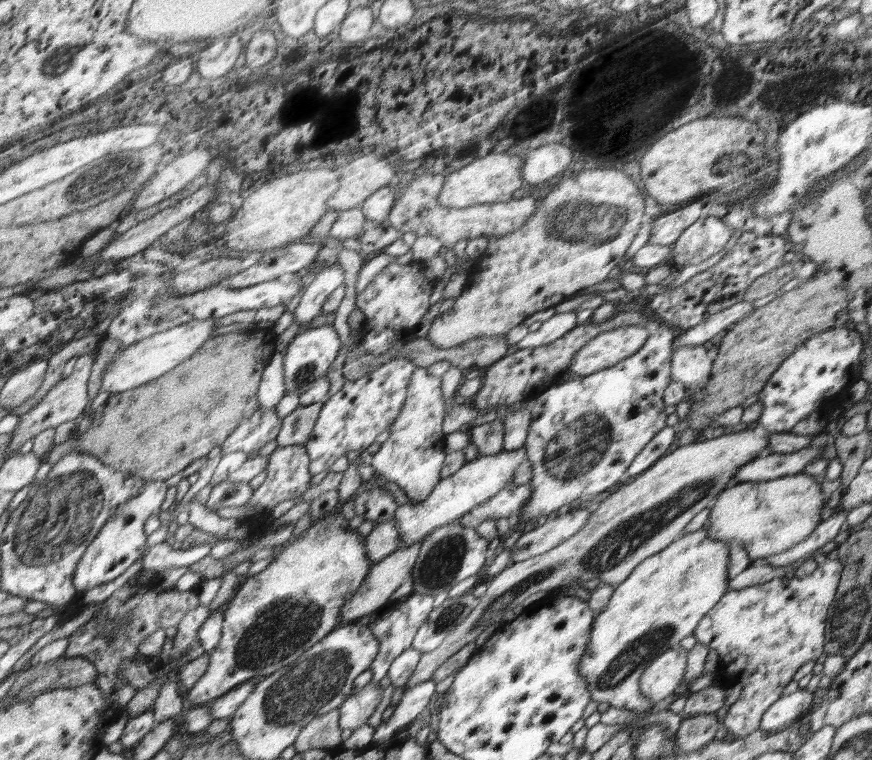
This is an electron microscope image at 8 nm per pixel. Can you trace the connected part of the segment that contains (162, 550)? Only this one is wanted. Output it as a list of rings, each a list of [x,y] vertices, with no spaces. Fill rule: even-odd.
[[[167,542],[158,543],[154,546],[148,556],[146,556],[146,569],[161,572],[168,568],[182,568],[183,566],[192,566],[200,560],[204,560],[210,555],[214,546],[210,542],[202,543],[199,546],[192,546],[189,550],[174,551],[172,545]]]

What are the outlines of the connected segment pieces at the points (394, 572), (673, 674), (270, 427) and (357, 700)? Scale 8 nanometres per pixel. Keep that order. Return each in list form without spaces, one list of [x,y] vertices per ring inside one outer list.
[[[416,542],[408,548],[396,550],[392,555],[382,559],[381,562],[373,564],[368,575],[364,577],[364,581],[360,583],[358,590],[352,594],[348,601],[343,601],[344,605],[340,607],[340,613],[338,613],[338,625],[346,626],[349,623],[356,622],[364,615],[376,612],[382,605],[385,605],[390,600],[390,595],[403,583],[406,574],[412,572],[412,567],[418,559],[420,545],[421,542]]]
[[[678,646],[657,656],[641,674],[641,692],[656,704],[674,692],[686,674],[686,650]]]
[[[262,407],[245,419],[240,427],[222,444],[222,454],[231,452],[252,453],[260,450],[270,440],[276,440],[281,428],[281,418],[275,409]]]
[[[370,681],[363,688],[350,695],[337,709],[339,728],[343,732],[352,732],[366,725],[374,714],[383,697],[383,689],[377,682]]]

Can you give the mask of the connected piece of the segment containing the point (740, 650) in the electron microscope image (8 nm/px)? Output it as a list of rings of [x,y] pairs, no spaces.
[[[827,559],[812,574],[802,578],[784,576],[738,590],[730,588],[698,624],[694,632],[697,642],[720,654],[718,674],[722,681],[740,684],[740,696],[729,706],[721,725],[737,739],[758,731],[762,716],[794,684],[794,676],[810,660],[817,661],[826,653],[825,622],[841,572],[842,563],[838,559]]]

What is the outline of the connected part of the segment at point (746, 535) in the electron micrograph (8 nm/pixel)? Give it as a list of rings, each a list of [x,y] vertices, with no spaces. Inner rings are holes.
[[[806,473],[774,478],[760,482],[742,482],[729,485],[720,495],[717,495],[710,504],[710,516],[704,528],[709,528],[708,536],[712,539],[731,542],[733,538],[741,540],[748,553],[750,561],[765,558],[770,554],[780,554],[804,538],[808,538],[816,526],[822,522],[822,508],[824,496],[816,478]]]

